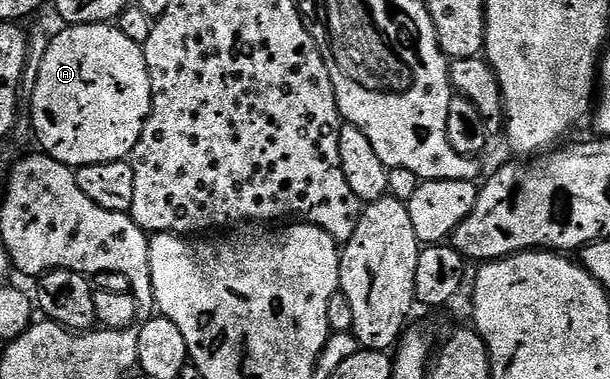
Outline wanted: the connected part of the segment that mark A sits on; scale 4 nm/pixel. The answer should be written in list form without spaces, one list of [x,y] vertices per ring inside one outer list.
[[[108,22],[102,24],[73,24],[61,27],[61,29],[61,32],[56,37],[53,35],[49,39],[45,58],[42,59],[41,69],[38,70],[36,85],[30,95],[30,101],[32,101],[32,120],[30,119],[30,124],[34,129],[35,135],[40,135],[41,146],[39,147],[47,155],[52,156],[58,162],[65,164],[66,167],[73,170],[82,166],[97,164],[98,162],[128,160],[136,149],[136,143],[142,134],[144,123],[148,121],[148,115],[152,109],[152,80],[148,77],[148,71],[146,70],[146,58],[144,57],[143,47],[130,42],[130,38],[126,38],[126,34],[122,34],[119,26],[113,26]]]

